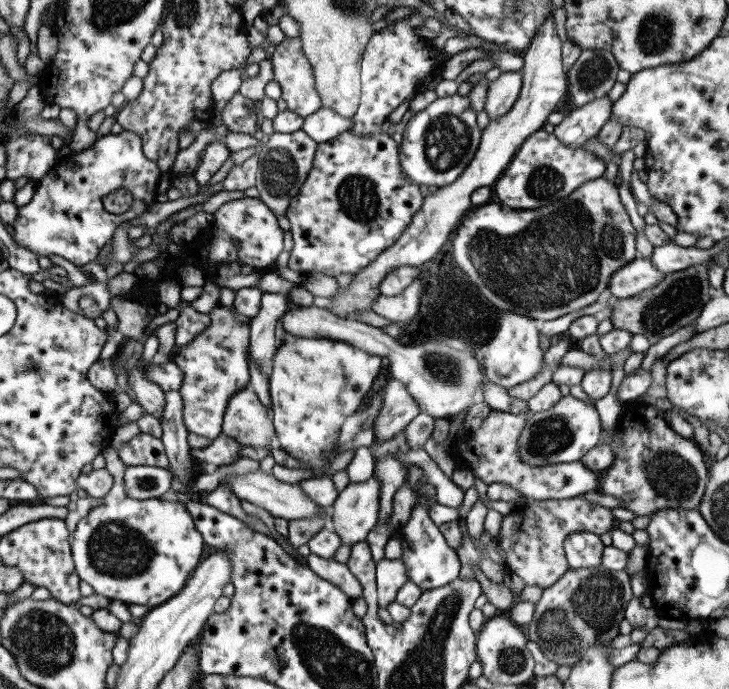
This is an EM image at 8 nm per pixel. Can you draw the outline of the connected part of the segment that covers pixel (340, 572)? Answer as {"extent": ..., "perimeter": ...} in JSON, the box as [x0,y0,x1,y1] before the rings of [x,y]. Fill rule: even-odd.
{"extent":[306,554,362,598],"perimeter":[[[309,554],[306,557],[306,568],[309,568],[319,578],[330,582],[351,598],[362,596],[362,586],[347,569],[345,564],[335,562],[333,559],[323,559]]]}

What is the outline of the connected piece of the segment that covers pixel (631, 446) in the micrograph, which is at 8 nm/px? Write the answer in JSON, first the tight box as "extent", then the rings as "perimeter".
{"extent":[598,400,709,516],"perimeter":[[[634,400],[623,405],[625,412],[615,424],[616,434],[609,441],[613,462],[605,468],[598,491],[621,501],[621,508],[635,516],[651,516],[662,509],[696,510],[708,479],[709,457],[692,439],[685,439],[669,428],[665,410]]]}

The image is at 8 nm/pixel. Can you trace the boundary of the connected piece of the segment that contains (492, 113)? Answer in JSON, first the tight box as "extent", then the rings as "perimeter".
{"extent":[484,72,522,120],"perimeter":[[[503,72],[487,85],[487,96],[484,102],[485,112],[490,120],[505,114],[518,96],[521,89],[522,72]]]}

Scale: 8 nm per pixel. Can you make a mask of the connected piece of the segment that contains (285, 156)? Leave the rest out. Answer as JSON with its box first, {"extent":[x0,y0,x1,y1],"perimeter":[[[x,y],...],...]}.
{"extent":[255,129,318,215],"perimeter":[[[301,129],[288,133],[272,132],[265,139],[265,145],[257,153],[255,188],[258,190],[258,197],[261,202],[274,215],[286,215],[289,200],[297,194],[304,178],[310,171],[311,162],[318,144],[313,142]]]}

